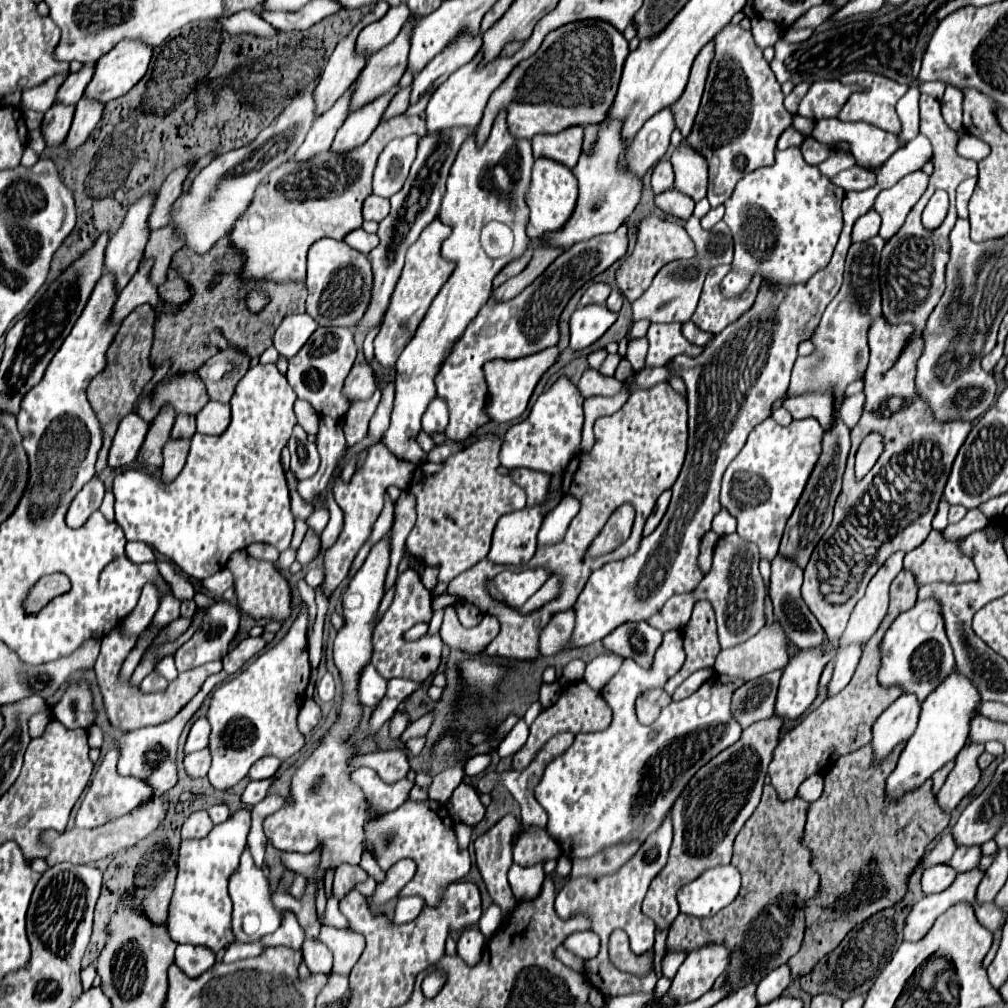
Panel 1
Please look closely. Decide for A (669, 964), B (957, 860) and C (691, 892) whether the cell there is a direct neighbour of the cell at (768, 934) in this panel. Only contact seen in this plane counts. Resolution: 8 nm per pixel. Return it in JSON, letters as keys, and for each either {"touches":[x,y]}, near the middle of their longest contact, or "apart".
{"A":{"touches":[677,950]},"B":"apart","C":{"touches":[727,904]}}

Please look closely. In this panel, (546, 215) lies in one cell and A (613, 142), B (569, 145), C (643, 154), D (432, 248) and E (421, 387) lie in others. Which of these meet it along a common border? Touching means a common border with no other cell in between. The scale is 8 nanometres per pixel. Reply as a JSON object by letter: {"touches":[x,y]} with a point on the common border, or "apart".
{"A":{"touches":[572,211]},"B":{"touches":[555,161]},"C":"apart","D":"apart","E":{"touches":[526,203]}}

